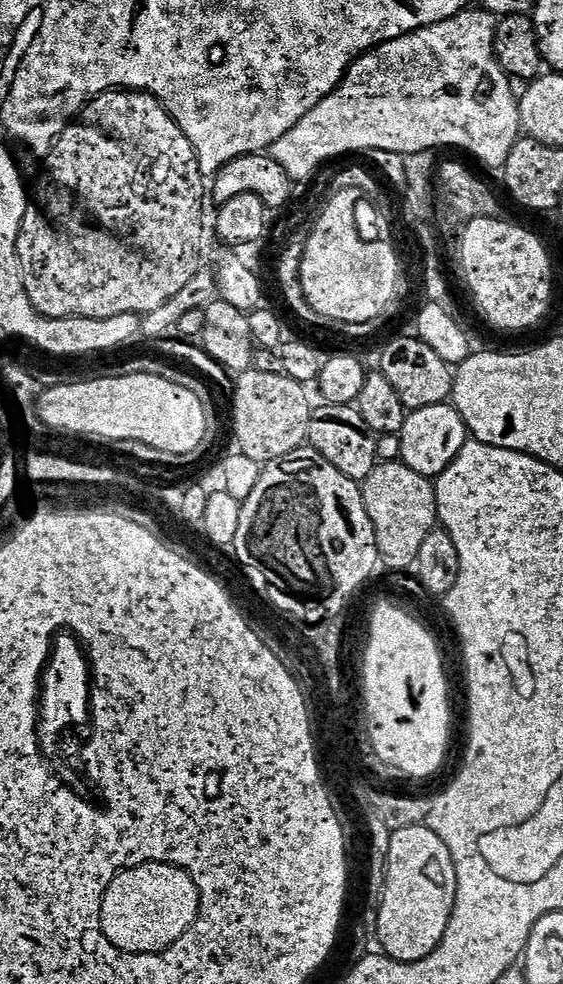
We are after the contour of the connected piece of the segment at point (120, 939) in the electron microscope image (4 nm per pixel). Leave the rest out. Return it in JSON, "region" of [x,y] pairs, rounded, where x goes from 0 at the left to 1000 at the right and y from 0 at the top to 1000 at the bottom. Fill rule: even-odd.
{"region":[[[247,878],[243,882],[222,882],[220,885],[211,886],[202,892],[202,896],[195,896],[195,900],[185,910],[185,916],[178,922],[178,944],[185,947],[185,951],[197,957],[197,959],[210,964],[210,966],[229,972],[274,972],[279,967],[295,967],[302,963],[311,963],[320,956],[336,950],[334,947],[350,942],[355,934],[355,905],[352,900],[341,895],[341,890],[334,886],[325,886],[321,882],[313,882],[306,878]]]}

